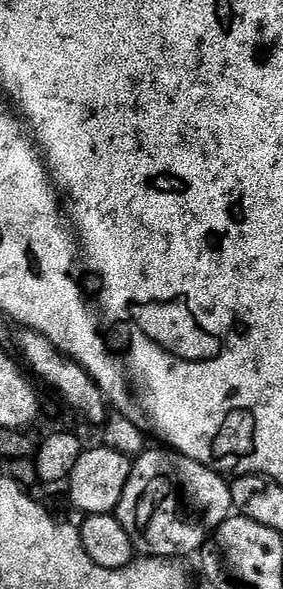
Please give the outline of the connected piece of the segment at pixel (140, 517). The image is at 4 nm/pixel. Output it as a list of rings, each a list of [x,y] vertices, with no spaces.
[[[153,448],[147,449],[145,452],[137,455],[133,459],[130,467],[130,476],[128,478],[128,484],[124,486],[124,496],[120,498],[120,504],[118,505],[116,516],[120,520],[120,524],[124,524],[124,532],[128,532],[128,540],[132,540],[135,551],[139,555],[147,558],[164,558],[167,560],[182,560],[185,554],[201,551],[202,547],[206,545],[211,534],[223,525],[227,521],[226,517],[232,514],[234,510],[234,500],[232,498],[232,492],[230,491],[230,482],[227,481],[223,475],[219,474],[216,470],[209,470],[204,464],[200,464],[196,460],[186,458],[184,455],[179,454],[169,448],[161,448],[162,450],[153,450]]]

